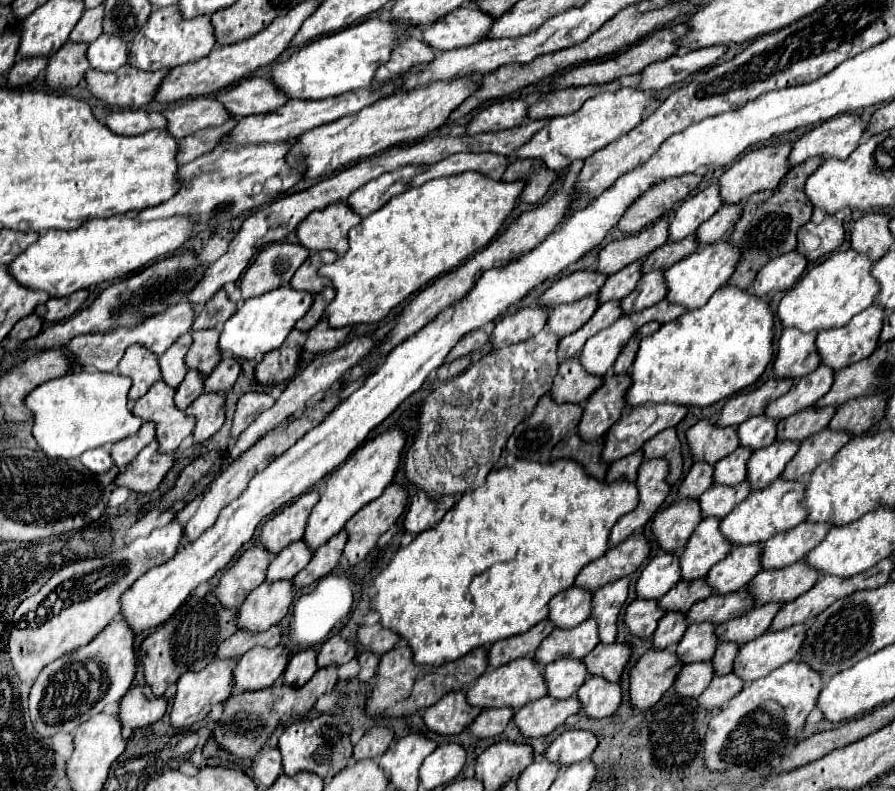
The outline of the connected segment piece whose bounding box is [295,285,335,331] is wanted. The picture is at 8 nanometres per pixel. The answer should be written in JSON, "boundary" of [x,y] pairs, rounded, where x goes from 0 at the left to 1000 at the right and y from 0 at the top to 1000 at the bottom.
{"boundary":[[[365,360],[359,370],[354,370],[352,378],[350,378],[347,393],[343,393],[343,398],[339,398],[339,403],[334,403],[334,408],[330,408],[330,416],[334,416],[334,418],[345,418],[347,413],[352,413],[352,408],[361,401],[365,383],[370,383],[372,373],[374,373],[374,368],[372,368],[370,360]]]}

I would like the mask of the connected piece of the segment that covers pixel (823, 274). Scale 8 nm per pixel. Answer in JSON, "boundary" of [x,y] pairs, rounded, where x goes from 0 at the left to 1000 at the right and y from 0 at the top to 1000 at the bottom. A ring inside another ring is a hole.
{"boundary":[[[953,315],[933,317],[922,330],[904,340],[873,378],[868,393],[873,408],[877,413],[891,413],[899,421],[946,411],[951,401],[969,391],[982,370],[982,363],[978,363],[978,353],[973,353],[973,335],[973,327]]]}

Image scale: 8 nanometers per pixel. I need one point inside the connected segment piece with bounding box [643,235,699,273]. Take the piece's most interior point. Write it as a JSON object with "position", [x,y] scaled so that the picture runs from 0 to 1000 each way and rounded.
{"position":[749,320]}

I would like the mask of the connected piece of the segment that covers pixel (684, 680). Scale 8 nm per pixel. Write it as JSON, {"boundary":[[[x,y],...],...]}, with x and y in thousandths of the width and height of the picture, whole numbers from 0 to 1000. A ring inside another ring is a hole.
{"boundary":[[[794,836],[765,841],[752,863],[752,874],[763,881],[781,881],[797,856],[799,856],[799,848],[794,843]]]}

